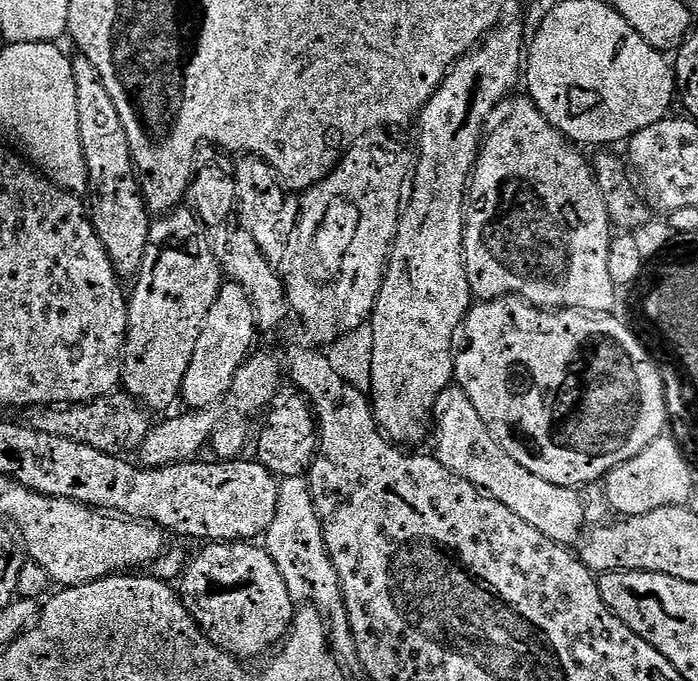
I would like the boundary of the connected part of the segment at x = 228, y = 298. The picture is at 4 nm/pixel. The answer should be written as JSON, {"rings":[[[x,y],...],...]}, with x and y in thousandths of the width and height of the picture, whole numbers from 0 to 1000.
{"rings":[[[331,414],[317,416],[315,430],[307,449],[301,449],[301,461],[295,461],[295,473],[278,508],[278,526],[258,568],[262,592],[269,592],[265,595],[271,601],[308,601],[309,592],[325,583],[341,543],[362,515],[361,504],[367,499],[367,488],[370,489],[370,477],[361,436],[352,432],[347,420]]]}

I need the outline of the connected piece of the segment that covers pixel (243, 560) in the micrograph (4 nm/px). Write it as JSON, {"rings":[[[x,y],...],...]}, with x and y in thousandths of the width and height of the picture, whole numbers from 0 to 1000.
{"rings":[[[351,794],[291,800],[291,806],[268,827],[255,860],[262,887],[291,924],[297,938],[344,969],[367,966],[390,949],[397,950],[414,932],[424,900],[424,885],[415,878],[410,852],[400,841],[398,831],[380,803],[367,802]]]}

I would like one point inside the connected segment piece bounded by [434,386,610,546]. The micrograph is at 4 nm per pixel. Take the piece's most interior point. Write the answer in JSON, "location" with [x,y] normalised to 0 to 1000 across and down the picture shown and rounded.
{"location":[665,653]}

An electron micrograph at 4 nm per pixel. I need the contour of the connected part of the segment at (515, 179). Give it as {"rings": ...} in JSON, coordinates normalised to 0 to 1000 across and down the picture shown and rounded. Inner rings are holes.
{"rings":[[[761,144],[735,145],[726,154],[728,166],[716,176],[711,189],[701,192],[691,207],[688,229],[682,245],[676,248],[673,275],[668,283],[668,322],[665,325],[665,389],[676,433],[683,442],[712,441],[723,432],[742,435],[766,452],[801,455],[805,452],[832,452],[835,458],[875,460],[883,446],[885,421],[874,408],[872,377],[875,355],[880,348],[880,330],[871,314],[871,304],[854,266],[854,254],[845,235],[835,229],[832,219],[821,211],[812,200],[804,197],[792,182],[771,162]]]}

